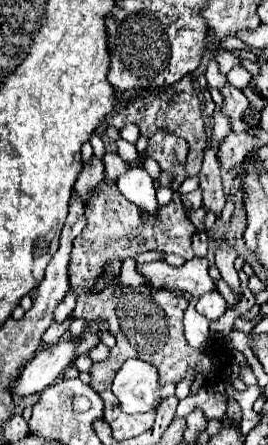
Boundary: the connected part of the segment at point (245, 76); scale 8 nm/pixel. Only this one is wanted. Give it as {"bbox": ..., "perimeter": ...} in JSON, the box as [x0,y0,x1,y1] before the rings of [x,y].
{"bbox":[229,67,252,89],"perimeter":[[[234,67],[234,69],[231,69],[229,72],[232,72],[232,78],[234,78],[236,88],[244,89],[248,86],[252,76],[244,67]]]}

